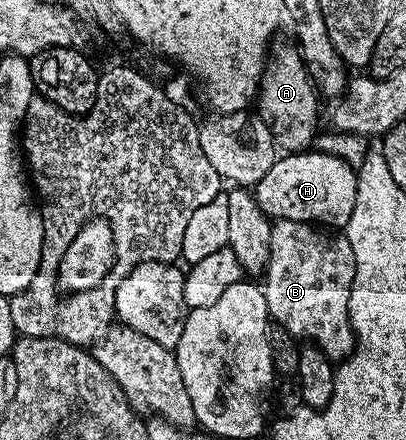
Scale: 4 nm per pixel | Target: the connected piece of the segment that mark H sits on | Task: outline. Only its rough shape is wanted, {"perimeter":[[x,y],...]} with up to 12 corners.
{"perimeter":[[286,152],[259,179],[264,216],[344,227],[357,169]]}

